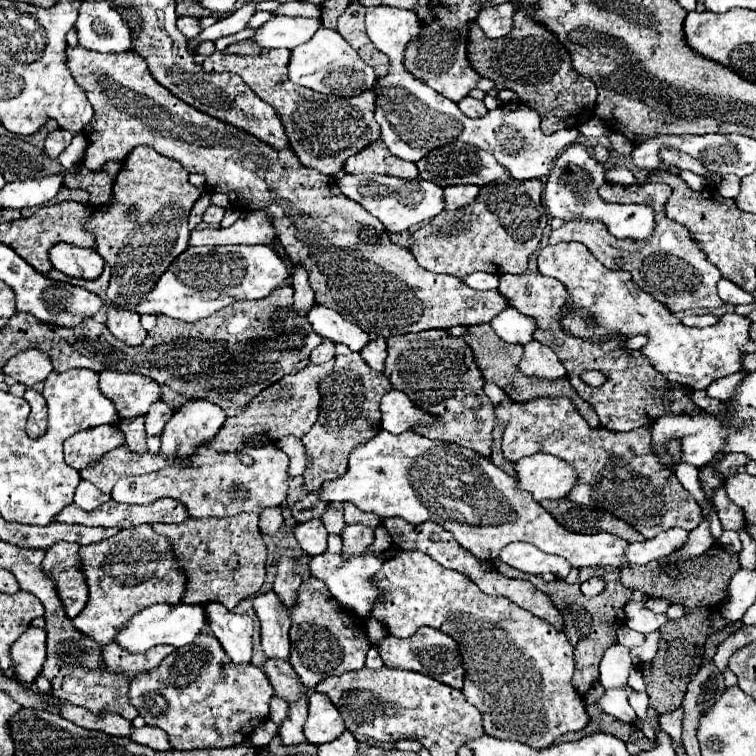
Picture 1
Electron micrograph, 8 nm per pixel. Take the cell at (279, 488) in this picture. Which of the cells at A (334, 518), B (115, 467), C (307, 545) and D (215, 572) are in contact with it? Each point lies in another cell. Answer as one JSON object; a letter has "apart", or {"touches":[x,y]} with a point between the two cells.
{"A":"apart","B":{"touches":[141,474]},"C":"apart","D":{"touches":[224,516]}}

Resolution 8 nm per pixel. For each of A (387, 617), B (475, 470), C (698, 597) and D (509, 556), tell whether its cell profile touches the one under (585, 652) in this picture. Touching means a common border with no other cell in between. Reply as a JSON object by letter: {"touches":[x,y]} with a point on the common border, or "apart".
{"A":{"touches":[574,664]},"B":{"touches":[600,566]},"C":{"touches":[622,583]},"D":{"touches":[517,568]}}

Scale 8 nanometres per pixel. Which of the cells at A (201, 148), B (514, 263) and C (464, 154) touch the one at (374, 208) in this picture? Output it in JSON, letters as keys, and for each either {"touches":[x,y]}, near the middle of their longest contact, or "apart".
{"A":{"touches":[360,205]},"B":{"touches":[431,218]},"C":{"touches":[431,181]}}

